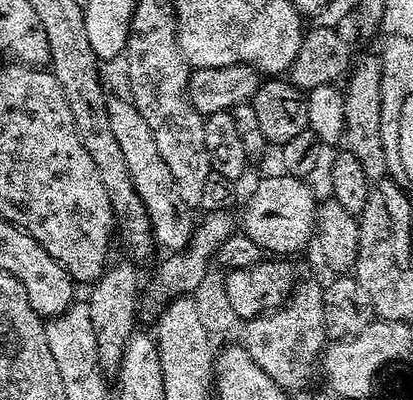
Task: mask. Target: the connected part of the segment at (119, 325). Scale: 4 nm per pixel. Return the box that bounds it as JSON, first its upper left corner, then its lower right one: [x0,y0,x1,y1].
[88,259,140,374]

